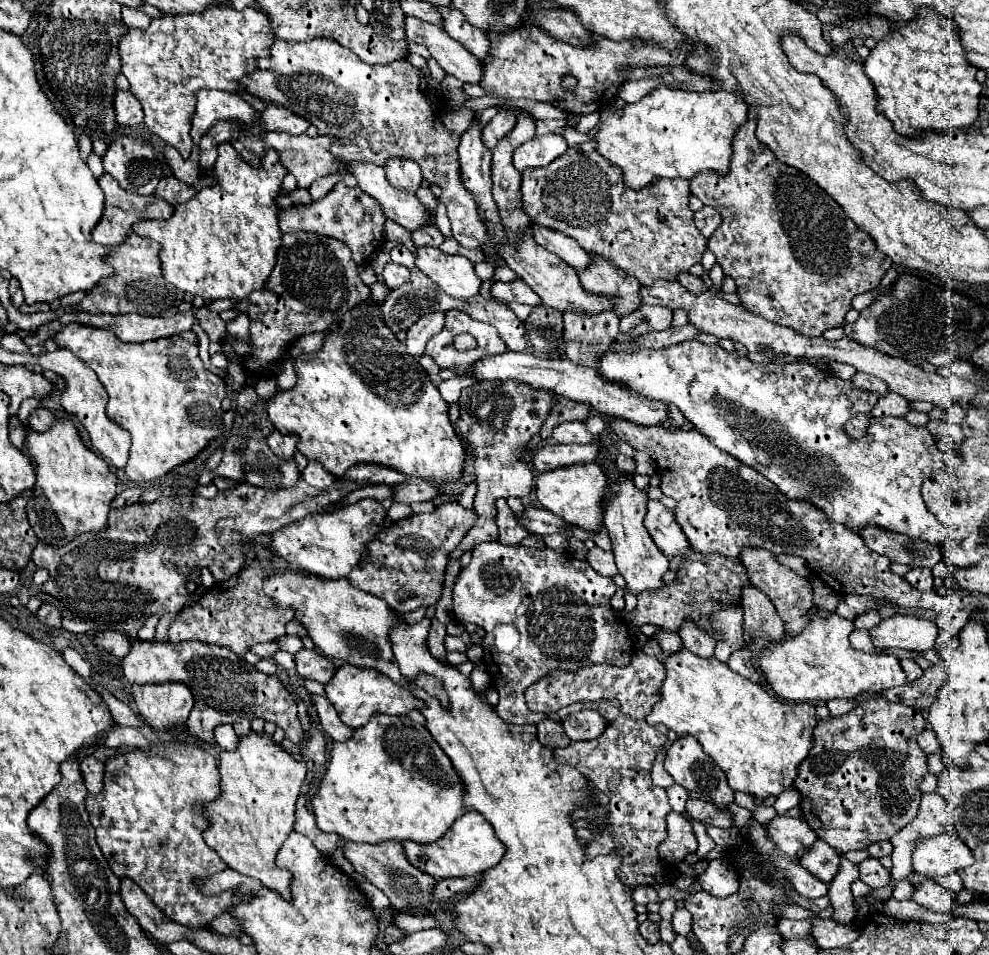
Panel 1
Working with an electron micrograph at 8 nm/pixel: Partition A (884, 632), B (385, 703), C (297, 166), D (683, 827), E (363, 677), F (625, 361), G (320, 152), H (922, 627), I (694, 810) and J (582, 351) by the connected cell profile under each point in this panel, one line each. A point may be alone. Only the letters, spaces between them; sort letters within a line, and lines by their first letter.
A H
B E
C G
D
F
I
J

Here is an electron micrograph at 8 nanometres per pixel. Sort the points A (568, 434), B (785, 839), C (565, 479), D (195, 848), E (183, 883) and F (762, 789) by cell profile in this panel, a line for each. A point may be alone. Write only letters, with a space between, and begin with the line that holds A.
A
B
C
D E
F

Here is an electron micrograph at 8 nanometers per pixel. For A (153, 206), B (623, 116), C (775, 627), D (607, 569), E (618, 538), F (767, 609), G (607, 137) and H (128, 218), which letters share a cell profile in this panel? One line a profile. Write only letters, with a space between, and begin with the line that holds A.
A H
B G
C F
D
E

